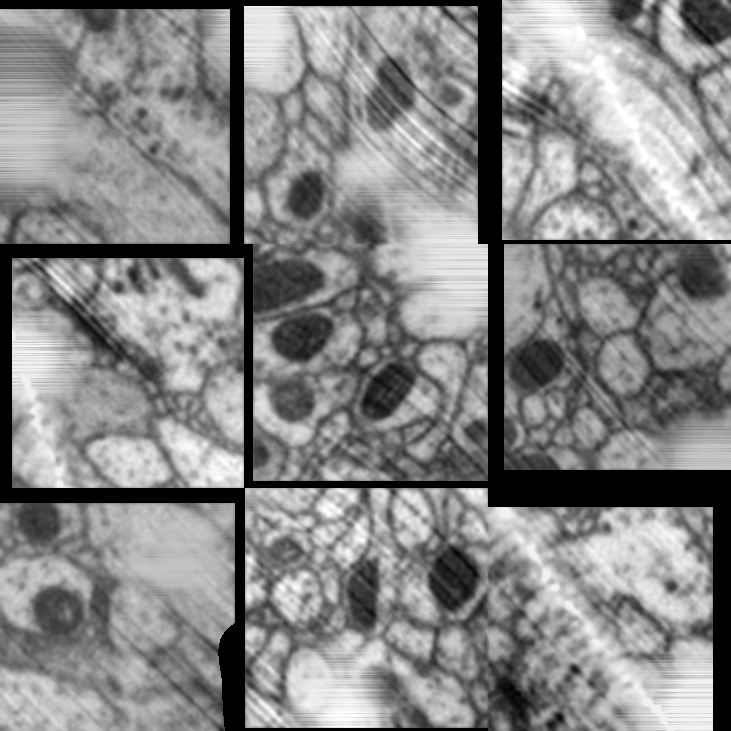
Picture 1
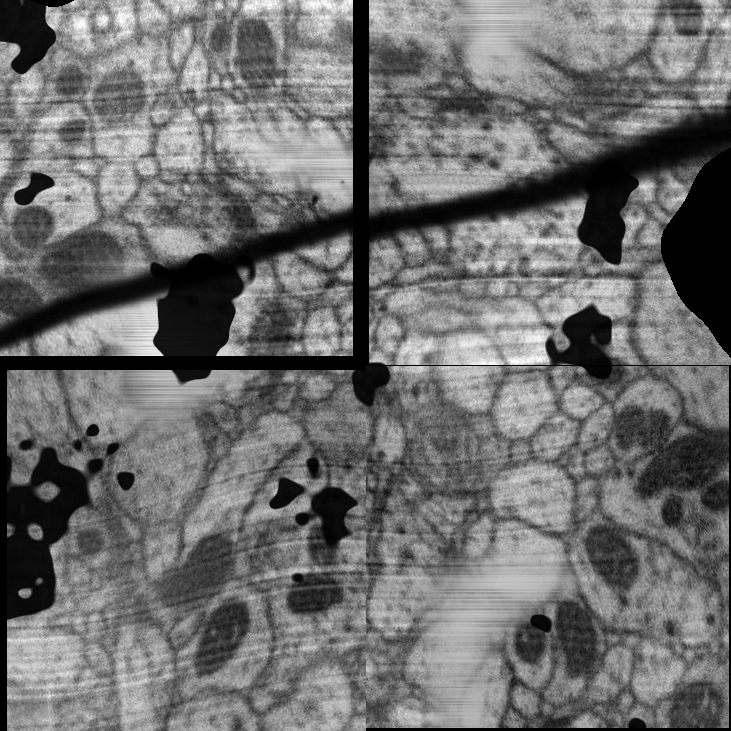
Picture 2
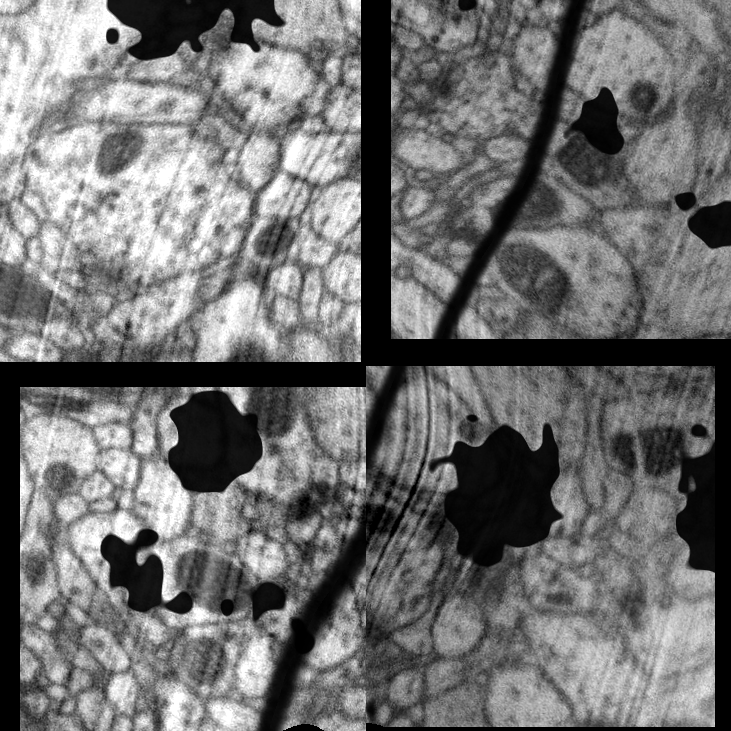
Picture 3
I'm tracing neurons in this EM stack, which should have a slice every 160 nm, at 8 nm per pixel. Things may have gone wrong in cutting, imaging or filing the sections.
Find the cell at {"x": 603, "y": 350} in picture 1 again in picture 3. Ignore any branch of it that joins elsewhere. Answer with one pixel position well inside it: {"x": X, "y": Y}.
{"x": 164, "y": 501}

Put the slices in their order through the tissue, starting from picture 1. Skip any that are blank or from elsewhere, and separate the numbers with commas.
1, 2, 3

